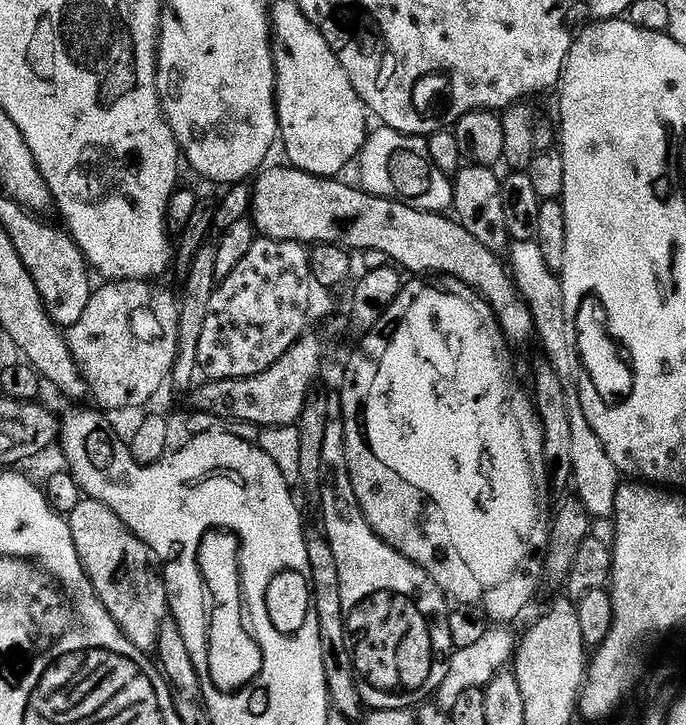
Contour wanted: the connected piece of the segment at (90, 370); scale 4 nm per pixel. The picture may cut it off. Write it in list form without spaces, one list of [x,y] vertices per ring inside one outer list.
[[[121,280],[119,282],[108,282],[103,286],[105,288],[97,287],[92,293],[90,302],[86,306],[86,314],[82,314],[82,318],[78,318],[78,322],[73,324],[71,328],[67,329],[66,339],[68,346],[72,350],[73,356],[76,358],[77,364],[80,365],[93,395],[97,396],[105,409],[120,408],[120,407],[140,407],[143,408],[148,404],[147,400],[163,386],[164,382],[171,377],[172,368],[175,365],[176,351],[179,348],[179,316],[180,305],[177,297],[171,296],[164,288],[155,288],[155,283],[145,282],[142,280]]]

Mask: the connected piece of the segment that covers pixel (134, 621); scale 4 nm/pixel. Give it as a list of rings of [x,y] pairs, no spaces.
[[[86,498],[81,499],[75,510],[68,514],[68,521],[75,548],[85,572],[91,578],[96,596],[132,644],[145,652],[153,651],[159,643],[159,632],[170,609],[164,581],[157,573],[154,574],[150,566],[151,551],[122,521],[118,523],[116,536],[110,532],[94,534],[92,528],[96,526],[96,522],[88,522],[88,518],[84,516],[88,510],[84,506]]]

